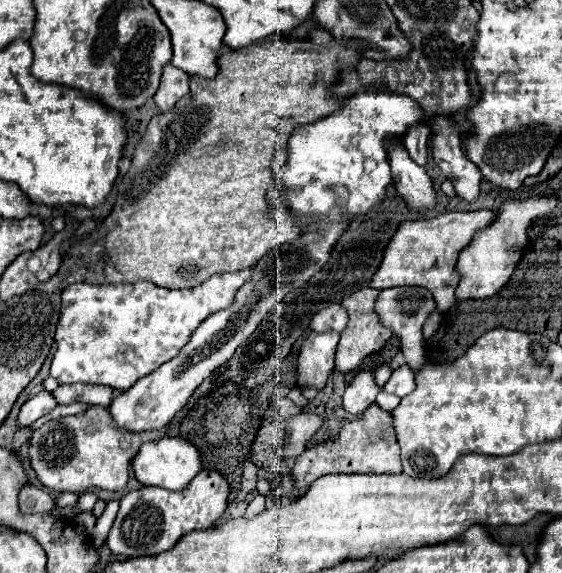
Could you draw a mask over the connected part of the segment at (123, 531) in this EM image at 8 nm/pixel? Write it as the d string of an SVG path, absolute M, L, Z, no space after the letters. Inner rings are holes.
M202 470L184 490L138 488L120 500L120 510L108 532L106 546L118 556L154 556L170 550L180 536L192 530L206 530L216 524L228 504L228 482L214 470Z

